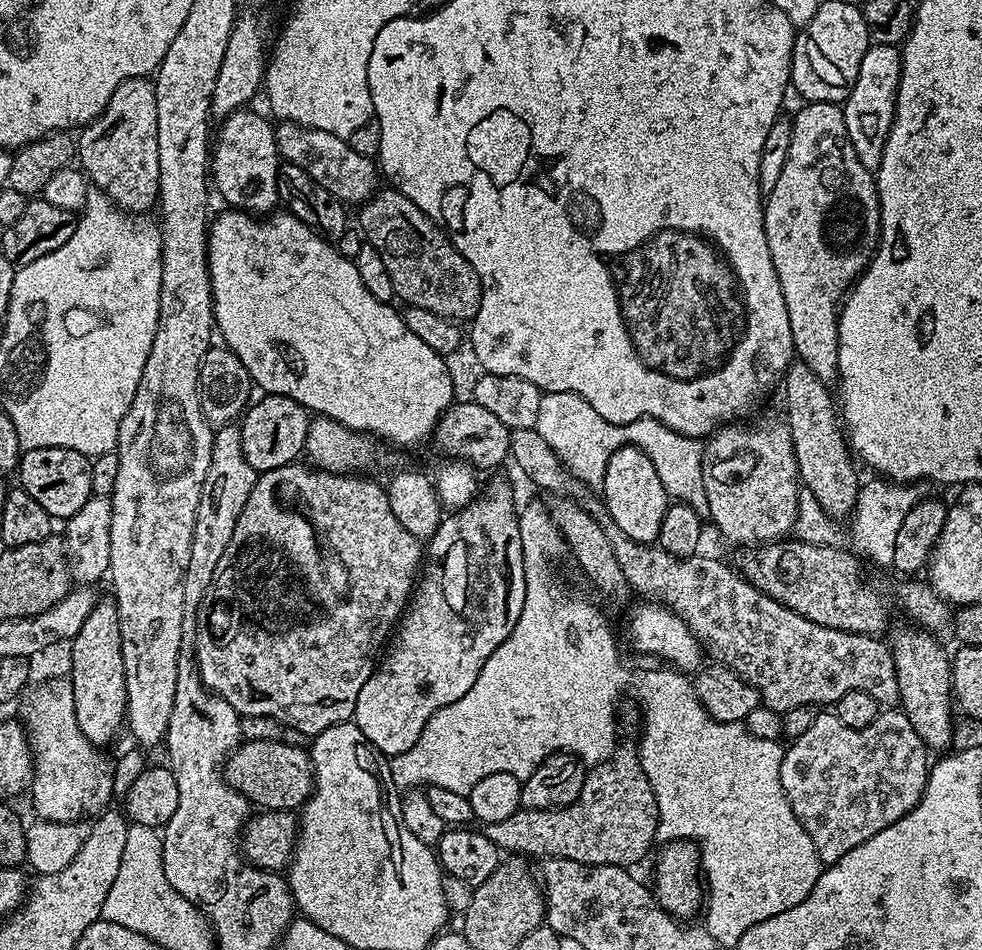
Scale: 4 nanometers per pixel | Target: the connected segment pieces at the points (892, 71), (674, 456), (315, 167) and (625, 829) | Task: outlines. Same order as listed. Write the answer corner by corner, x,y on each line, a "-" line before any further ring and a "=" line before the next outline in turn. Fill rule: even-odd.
869,43
866,54
862,54
862,66
858,66
858,78
850,90
848,99
842,104
850,146
854,146
854,154
858,162
862,162
862,166
866,166
869,170
875,170
880,165
884,143
896,113
896,91
900,85
900,54
901,49
891,44
=
546,392
540,397
538,406
538,434
550,442
550,446
558,454
558,458
567,466
573,476
577,476
583,484
600,486
604,483
606,462
610,462
610,454
622,446
629,444
641,448
654,462
654,470
658,470
658,478
662,478
662,486
669,497
681,504
688,504
699,514
707,513
706,490
702,486
702,454
704,445
695,436
678,434
670,426
647,416
629,424
606,422
586,398
573,392
=
280,122
275,125
276,145
281,157
294,166
302,166
318,186
330,190
334,198
344,201
345,205
363,205
372,199
377,191
378,164
373,157
358,154
342,136
335,136
326,130
304,128
301,124
=
620,746
609,760
587,769
582,794
570,806
550,810
521,808
503,822
483,825
482,831
504,854
628,868
657,843
657,826
658,802
640,765
640,753
635,747

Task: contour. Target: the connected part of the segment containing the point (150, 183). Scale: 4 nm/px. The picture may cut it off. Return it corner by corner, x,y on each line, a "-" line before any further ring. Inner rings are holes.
139,76
127,80
110,94
102,114
79,133
78,164
99,191
129,214
147,213
147,208
157,203
158,106
156,86
151,79

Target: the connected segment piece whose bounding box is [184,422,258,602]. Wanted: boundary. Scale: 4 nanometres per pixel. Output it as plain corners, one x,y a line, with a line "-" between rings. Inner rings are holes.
233,422
215,429
212,433
210,470
206,470
206,482
202,486
202,498
198,502
198,514
190,542
190,563
186,565
184,579
185,601
203,600
210,582
214,582
214,570
218,570
218,562
222,562
222,554
226,554
230,538
234,538
234,526
238,526
242,506
246,506
246,498
250,498
250,490
254,490
257,475
254,466
246,462
246,454
242,454
239,423

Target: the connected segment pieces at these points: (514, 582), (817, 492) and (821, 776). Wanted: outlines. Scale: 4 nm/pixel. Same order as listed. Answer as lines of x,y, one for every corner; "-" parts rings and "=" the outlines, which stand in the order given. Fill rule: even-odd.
492,480
485,488
483,485
482,491
465,508
445,515
432,539
427,541
422,571
408,606
391,633
386,655
372,669
366,686
358,694
354,722
381,756
391,758
410,750
431,716
442,710
442,706
458,702
478,682
486,658
518,626
522,602
526,602
526,574
518,504
516,508
516,496
506,481
=
799,358
793,359
785,370
783,388
783,415
788,421
790,438
794,442
794,458
800,471
800,483
807,492
814,494
814,498
818,498
822,510
826,510
829,516
847,517
857,507
862,480
856,477
857,465
848,447
833,393
831,396
828,393
829,385
824,384
818,374
814,374
814,370
810,370
810,366
806,366
=
884,710
870,726
862,730
850,730
842,726
831,711
821,711
810,722
806,734
795,737
792,745
784,748
782,758
782,790
804,829
810,834
820,855
821,865
836,864
842,854
850,854
854,846
862,846
878,830
886,830
898,822
922,798
928,781
930,767
929,749
925,748
922,738
914,734
910,718
902,710

